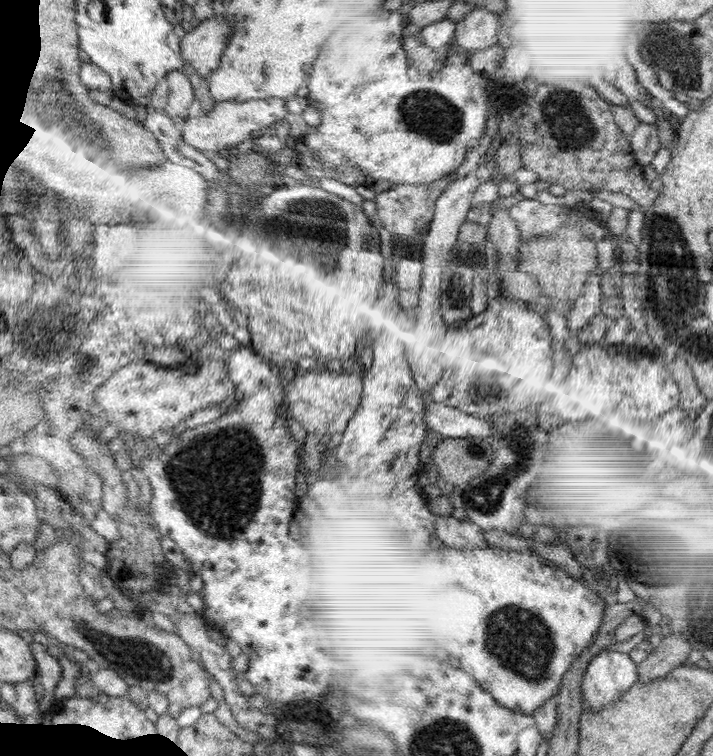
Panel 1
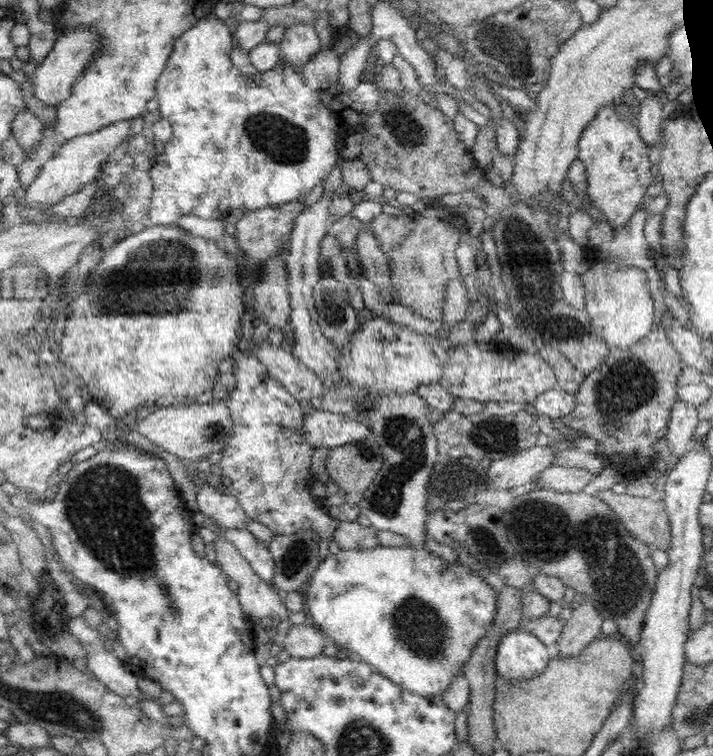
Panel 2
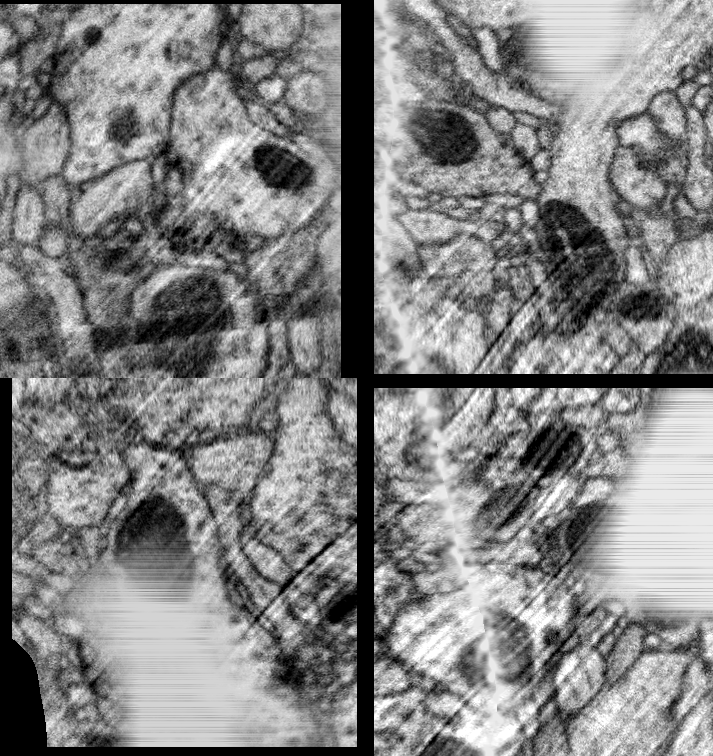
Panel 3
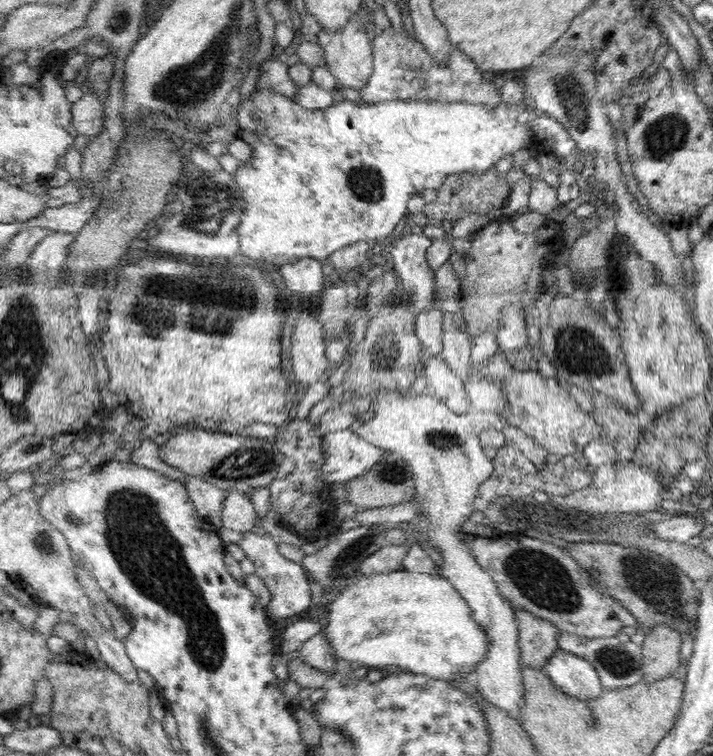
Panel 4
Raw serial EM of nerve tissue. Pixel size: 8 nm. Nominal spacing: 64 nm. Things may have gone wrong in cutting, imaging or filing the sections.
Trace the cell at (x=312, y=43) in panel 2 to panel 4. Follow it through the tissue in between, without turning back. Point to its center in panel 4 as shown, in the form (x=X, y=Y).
(x=349, y=56)

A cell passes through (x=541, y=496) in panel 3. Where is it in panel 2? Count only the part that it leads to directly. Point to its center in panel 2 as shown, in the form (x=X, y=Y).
(x=509, y=473)

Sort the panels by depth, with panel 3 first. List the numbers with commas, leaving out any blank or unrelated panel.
3, 1, 2, 4

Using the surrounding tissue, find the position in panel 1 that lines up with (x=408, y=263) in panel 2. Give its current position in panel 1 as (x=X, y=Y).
(x=547, y=256)

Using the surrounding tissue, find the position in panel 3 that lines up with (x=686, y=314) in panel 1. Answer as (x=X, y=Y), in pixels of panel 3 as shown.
(x=609, y=282)

